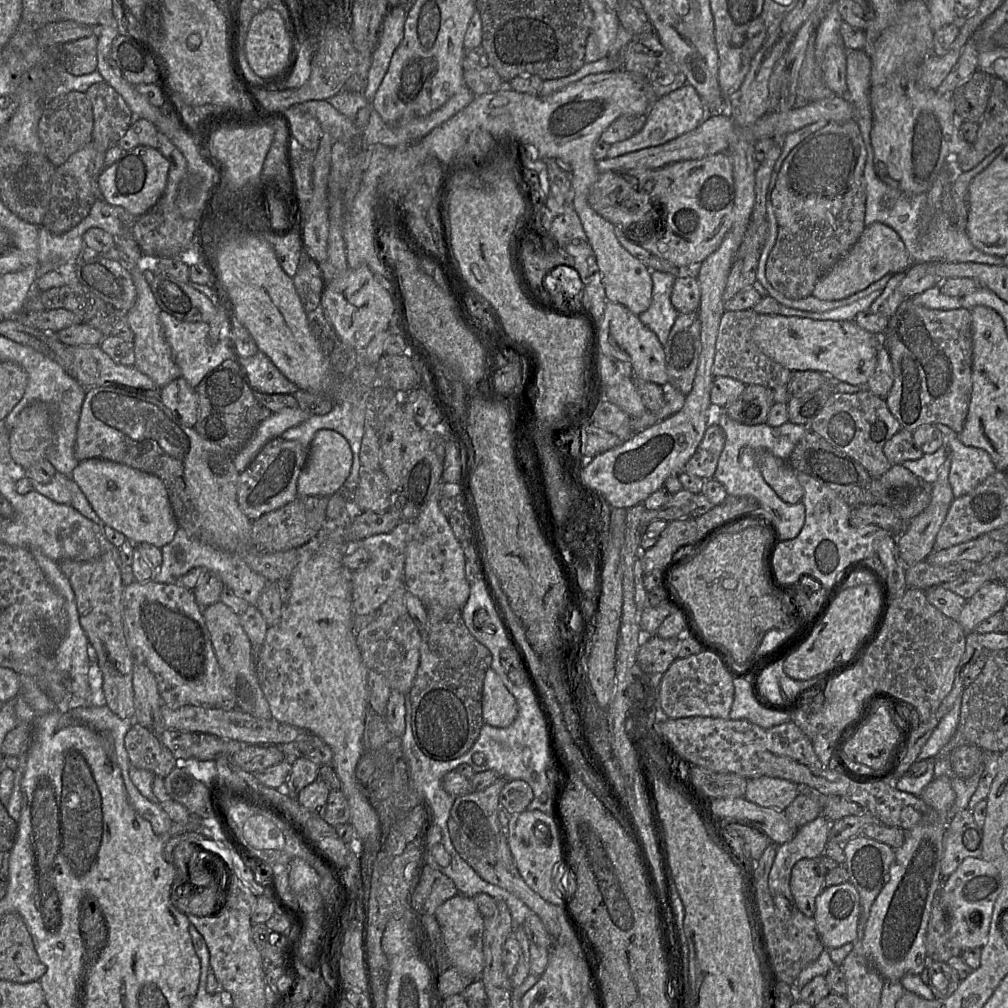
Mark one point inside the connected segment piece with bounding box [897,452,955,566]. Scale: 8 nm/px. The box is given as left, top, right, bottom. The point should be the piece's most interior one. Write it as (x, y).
(916, 542)

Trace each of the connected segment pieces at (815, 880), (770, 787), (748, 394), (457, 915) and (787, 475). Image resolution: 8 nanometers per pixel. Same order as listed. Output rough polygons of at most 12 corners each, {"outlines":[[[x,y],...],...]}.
{"outlines":[[[817,858],[792,868],[795,906],[814,917],[816,897],[826,888],[827,870]],[[748,779],[744,798],[785,810],[800,793],[792,781]],[[746,385],[723,411],[745,425],[767,422],[774,390]],[[454,896],[434,916],[451,965],[475,980],[485,962],[484,919]],[[756,452],[764,480],[788,504],[804,490],[788,460]]]}

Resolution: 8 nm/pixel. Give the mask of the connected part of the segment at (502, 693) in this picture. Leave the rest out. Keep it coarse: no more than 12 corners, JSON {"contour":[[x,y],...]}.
{"contour":[[492,668],[485,674],[482,717],[505,728],[518,705]]}

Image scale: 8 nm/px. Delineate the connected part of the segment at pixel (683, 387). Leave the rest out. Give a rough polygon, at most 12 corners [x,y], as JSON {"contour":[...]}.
{"contour":[[698,310],[679,313],[664,344],[668,383],[685,396],[701,352]]}

